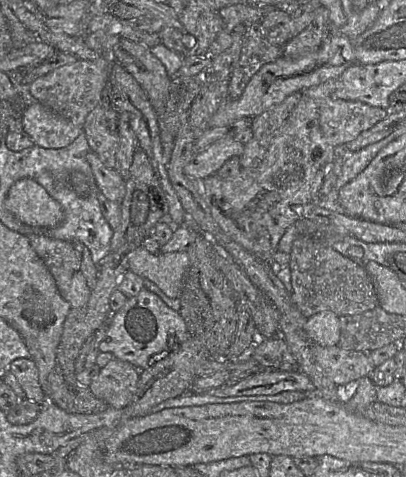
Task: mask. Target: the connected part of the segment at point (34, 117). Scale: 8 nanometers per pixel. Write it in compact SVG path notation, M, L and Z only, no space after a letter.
M39 102L24 109L22 121L23 131L36 146L46 149L70 145L83 129Z

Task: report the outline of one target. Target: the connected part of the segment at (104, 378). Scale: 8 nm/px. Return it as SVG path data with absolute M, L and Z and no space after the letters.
M113 358L100 369L88 388L96 398L120 410L131 402L139 377L139 370L132 364Z

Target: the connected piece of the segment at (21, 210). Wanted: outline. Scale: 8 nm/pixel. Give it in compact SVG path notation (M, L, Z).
M22 178L8 191L5 207L26 225L53 228L65 218L64 209L31 178Z

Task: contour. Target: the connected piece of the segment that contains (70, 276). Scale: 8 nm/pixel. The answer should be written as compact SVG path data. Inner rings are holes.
M28 234L27 237L31 247L52 274L63 299L71 308L85 306L91 289L81 271L80 254L72 243L40 234Z

